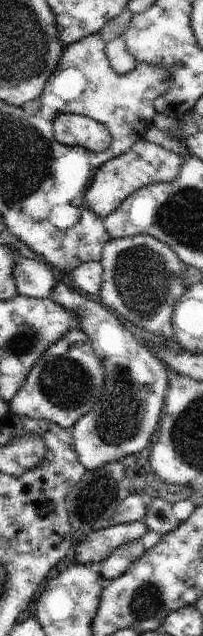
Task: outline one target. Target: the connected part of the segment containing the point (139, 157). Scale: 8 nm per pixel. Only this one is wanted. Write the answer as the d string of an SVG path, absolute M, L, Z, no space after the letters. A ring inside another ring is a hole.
M146 139L138 140L132 144L132 148L126 154L110 158L108 162L104 162L98 168L98 172L94 174L93 184L90 184L90 188L84 196L84 204L96 216L105 219L116 212L130 194L134 194L140 188L160 184L160 182L170 184L180 174L180 168L184 162L186 162L186 158L180 152L170 151L162 144L158 145Z

